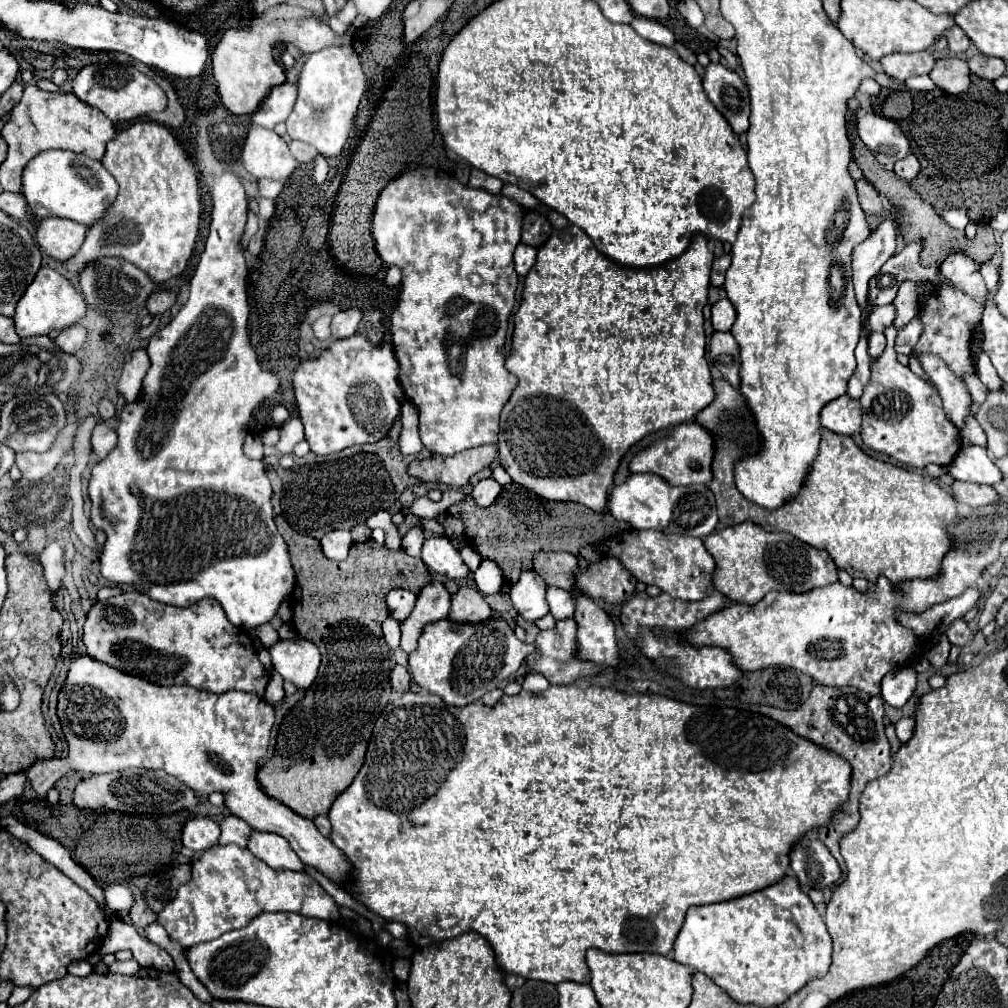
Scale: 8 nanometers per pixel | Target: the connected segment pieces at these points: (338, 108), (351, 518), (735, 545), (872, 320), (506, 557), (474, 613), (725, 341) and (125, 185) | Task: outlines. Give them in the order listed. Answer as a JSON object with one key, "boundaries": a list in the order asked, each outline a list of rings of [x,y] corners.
{"boundaries":[[[[331,46],[313,52],[299,76],[299,96],[287,118],[287,134],[307,142],[326,158],[339,156],[347,145],[353,118],[365,94],[365,74],[359,56],[351,46]]],[[[311,452],[305,458],[295,458],[295,466],[279,470],[279,476],[283,480],[283,518],[293,530],[317,540],[337,528],[351,530],[371,514],[389,510],[395,502],[395,492],[385,464],[375,454],[357,454],[337,462],[321,462],[321,456]]],[[[753,522],[727,526],[705,538],[707,550],[715,556],[715,588],[727,598],[743,604],[759,602],[769,590],[803,594],[837,582],[837,566],[825,550],[817,550],[785,532],[765,532]]],[[[889,304],[889,306],[881,306],[881,308],[875,308],[867,314],[867,318],[863,320],[863,328],[867,332],[867,336],[871,332],[883,332],[885,328],[891,326],[895,318],[895,308]]],[[[515,482],[501,490],[499,500],[495,500],[491,508],[479,508],[473,496],[465,496],[463,502],[453,504],[447,512],[463,522],[465,542],[477,550],[481,560],[493,560],[501,568],[505,580],[511,584],[519,580],[523,570],[533,566],[533,552],[567,550],[577,554],[583,546],[593,544],[593,540],[601,540],[607,534],[617,534],[617,528],[613,528],[613,524],[617,526],[613,516],[597,514],[583,504],[551,502],[539,498],[535,492]]],[[[461,586],[459,592],[451,596],[449,618],[455,622],[481,622],[491,618],[491,608],[475,588]]],[[[713,332],[709,344],[709,356],[723,378],[739,388],[739,348],[731,332]]],[[[137,122],[127,130],[119,132],[107,144],[107,152],[101,162],[115,176],[121,190],[113,206],[107,210],[107,214],[89,228],[87,238],[77,256],[65,262],[69,272],[79,274],[87,262],[95,260],[97,256],[111,254],[133,262],[137,268],[147,272],[155,283],[181,276],[193,254],[195,238],[199,232],[201,202],[199,202],[199,174],[195,170],[195,164],[187,158],[185,150],[179,146],[173,134],[157,122]]]]}

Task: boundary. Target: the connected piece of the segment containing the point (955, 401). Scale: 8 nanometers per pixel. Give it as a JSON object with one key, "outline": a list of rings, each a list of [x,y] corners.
{"outline":[[[923,354],[919,356],[919,362],[925,368],[925,372],[931,376],[931,380],[937,384],[947,418],[957,428],[961,428],[965,416],[971,410],[971,394],[967,386],[945,366],[945,362],[939,356]]]}

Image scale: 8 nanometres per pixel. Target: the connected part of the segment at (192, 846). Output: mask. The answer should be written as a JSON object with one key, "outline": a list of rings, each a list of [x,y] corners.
{"outline":[[[191,818],[183,826],[183,846],[189,850],[207,850],[219,840],[219,826],[211,818]]]}

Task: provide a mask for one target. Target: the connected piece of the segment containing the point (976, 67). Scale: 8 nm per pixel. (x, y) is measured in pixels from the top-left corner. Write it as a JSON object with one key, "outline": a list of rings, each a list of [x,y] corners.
{"outline":[[[983,54],[969,58],[969,68],[973,74],[977,74],[979,78],[985,78],[985,80],[997,80],[999,76],[1005,74],[1005,62],[1003,60],[983,56]]]}

